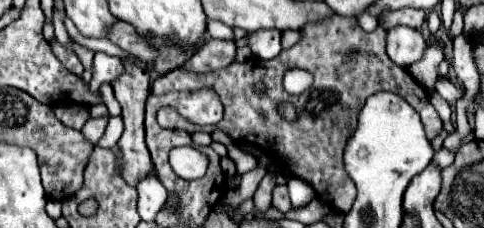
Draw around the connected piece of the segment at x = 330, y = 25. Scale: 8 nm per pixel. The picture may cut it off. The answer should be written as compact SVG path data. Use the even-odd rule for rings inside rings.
M333 16L333 18L317 22L317 24L307 24L303 28L303 34L305 36L301 38L301 42L297 42L289 50L283 50L275 60L249 58L245 62L233 62L227 68L213 70L213 72L207 72L207 74L197 74L197 72L191 72L187 68L179 68L179 70L173 70L165 76L159 76L153 82L151 92L153 94L167 94L167 92L173 92L173 90L195 90L195 88L211 86L219 94L219 98L225 106L223 120L219 124L215 124L215 128L211 128L211 130L225 132L233 142L249 142L249 144L255 144L255 146L263 148L266 152L274 153L280 158L279 162L286 162L282 163L283 165L294 167L293 174L305 178L315 188L315 192L319 194L321 200L327 198L341 212L349 212L353 202L355 202L357 190L355 190L355 184L353 184L353 180L349 178L349 174L343 166L343 150L345 150L347 140L351 138L351 132L355 132L355 128L357 128L357 114L359 114L359 110L363 108L365 100L371 94L387 90L387 92L393 92L393 94L399 94L401 98L405 98L419 112L421 122L425 126L425 134L427 134L429 140L433 140L433 138L437 138L437 134L441 134L443 122L441 122L437 110L433 108L433 104L429 102L429 92L417 80L383 80L383 28L381 26L375 32L367 34L367 32L359 30L359 26L353 24L353 18ZM291 68L309 70L315 76L313 88L307 90L301 96L287 94L283 90L281 82L283 82L283 74ZM255 82L265 82L267 90L263 94L257 94L253 90ZM279 102L295 104L295 108L299 112L299 120L297 122L283 120L277 112Z

